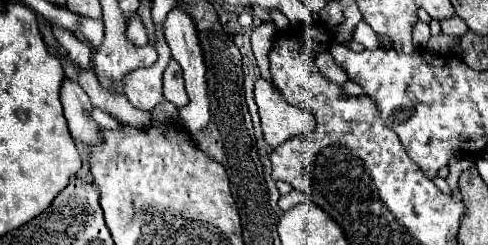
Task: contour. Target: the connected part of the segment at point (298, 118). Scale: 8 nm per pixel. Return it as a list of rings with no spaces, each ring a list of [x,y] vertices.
[[[258,79],[254,85],[254,97],[262,121],[264,139],[270,147],[276,149],[294,135],[314,133],[314,115],[296,105],[290,105],[272,83]]]

